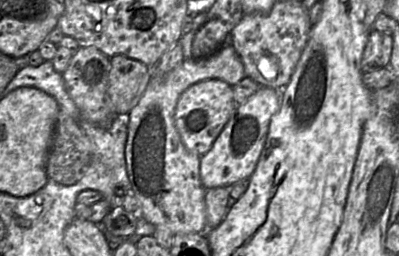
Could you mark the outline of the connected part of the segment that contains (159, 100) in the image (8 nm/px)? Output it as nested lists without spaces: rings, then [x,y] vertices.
[[[232,44],[221,47],[215,54],[203,59],[184,59],[175,69],[163,77],[152,76],[139,102],[128,115],[128,134],[125,146],[127,175],[132,193],[138,201],[142,218],[158,229],[168,229],[173,234],[205,234],[206,189],[200,179],[201,156],[189,151],[183,144],[175,126],[174,114],[180,95],[191,85],[208,79],[219,79],[230,86],[238,84],[244,77],[243,63]]]

